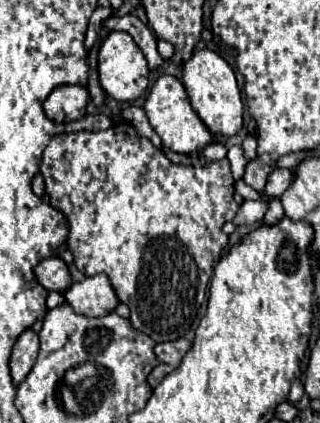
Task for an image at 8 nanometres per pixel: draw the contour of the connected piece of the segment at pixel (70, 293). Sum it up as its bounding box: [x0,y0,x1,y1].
[64,274,120,318]

